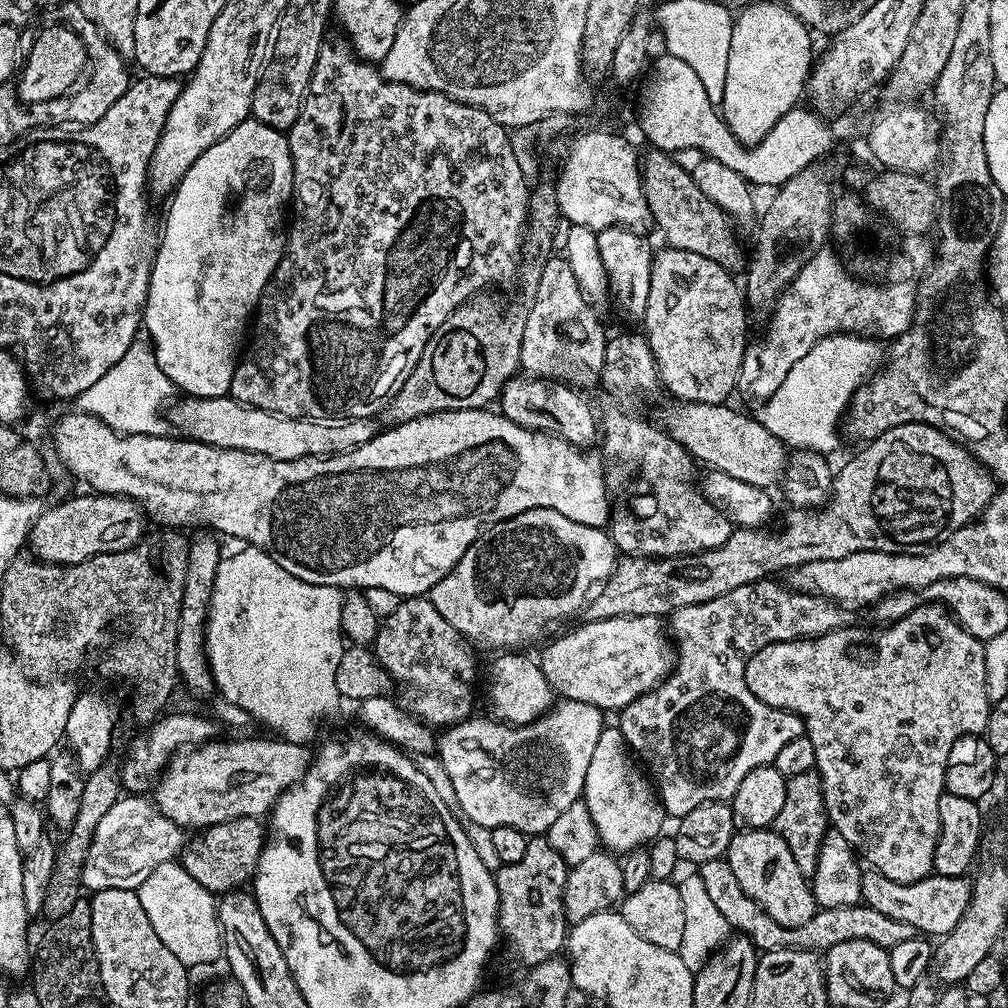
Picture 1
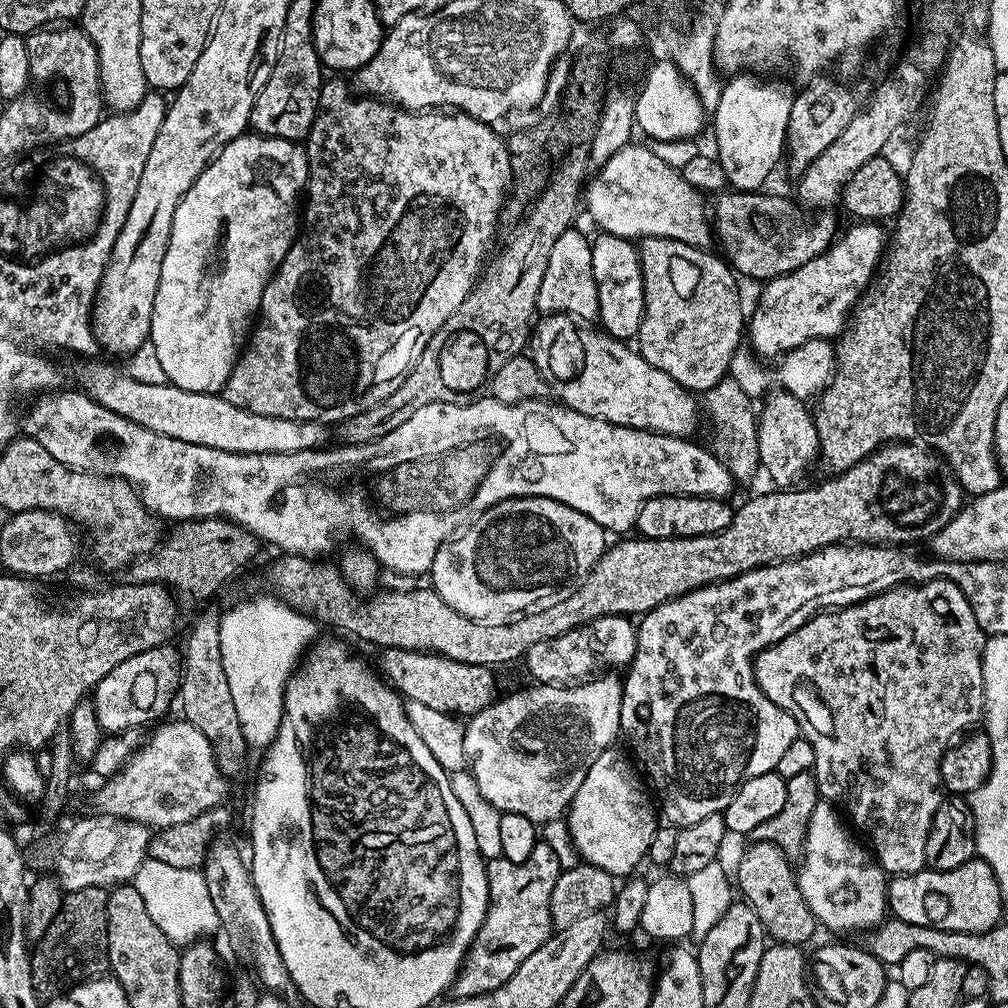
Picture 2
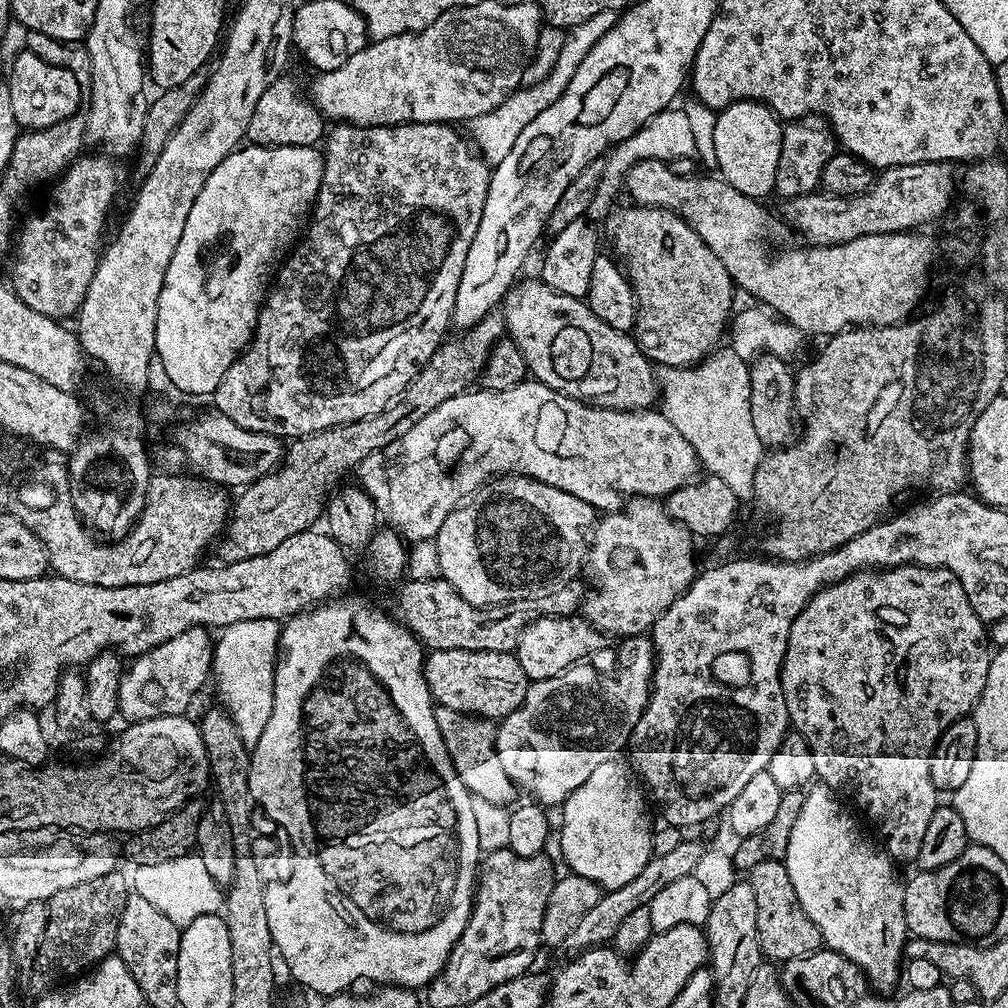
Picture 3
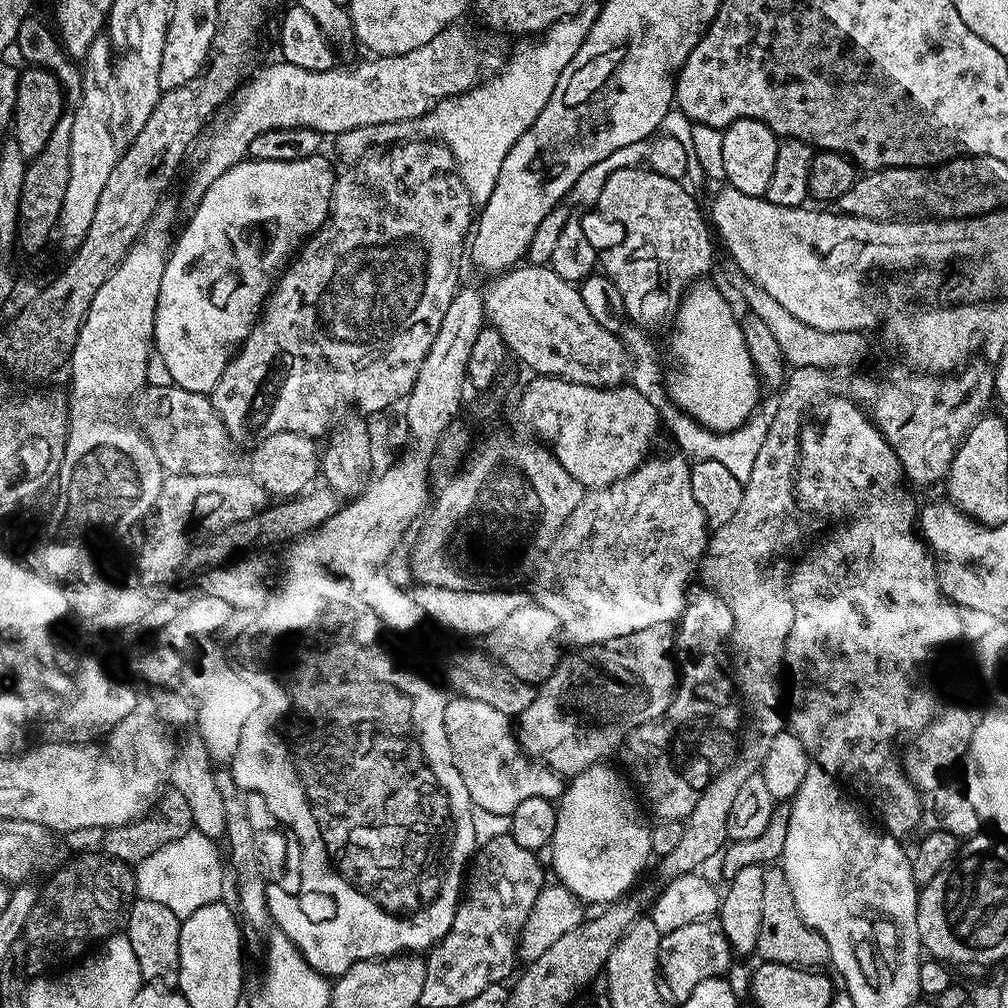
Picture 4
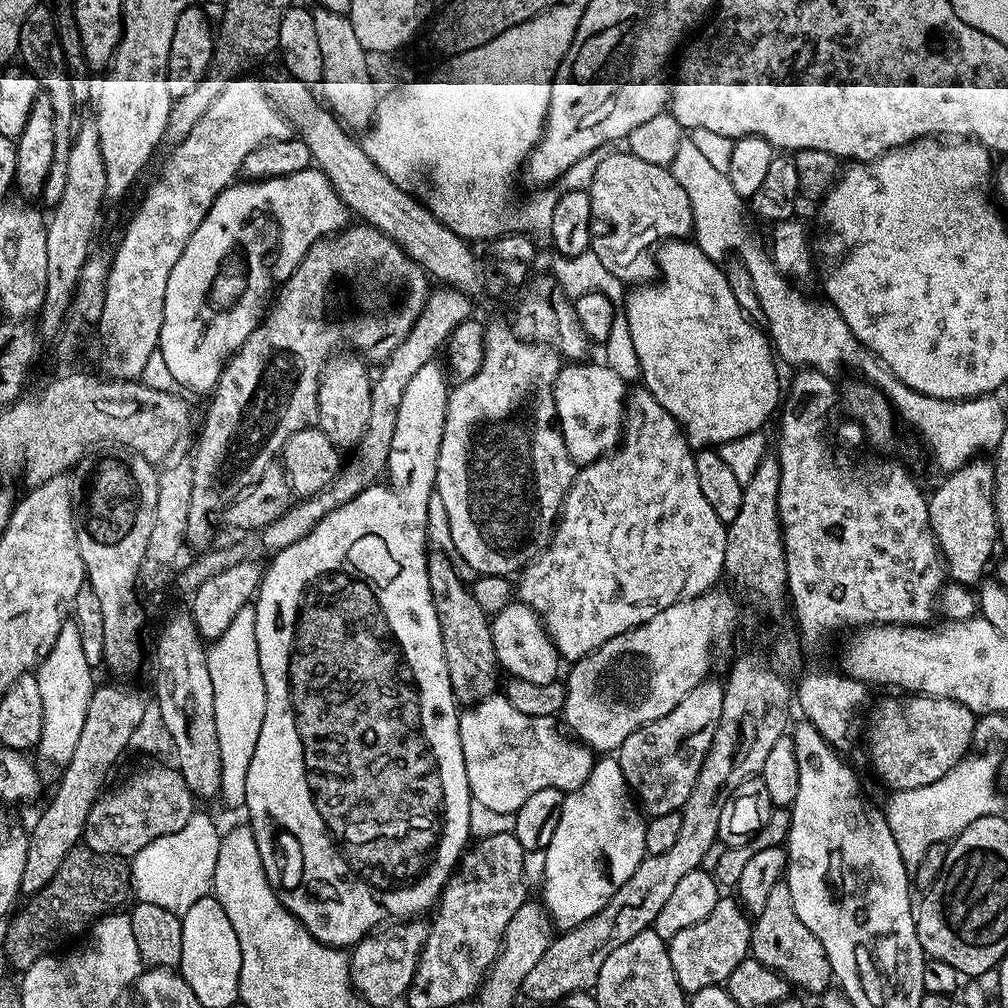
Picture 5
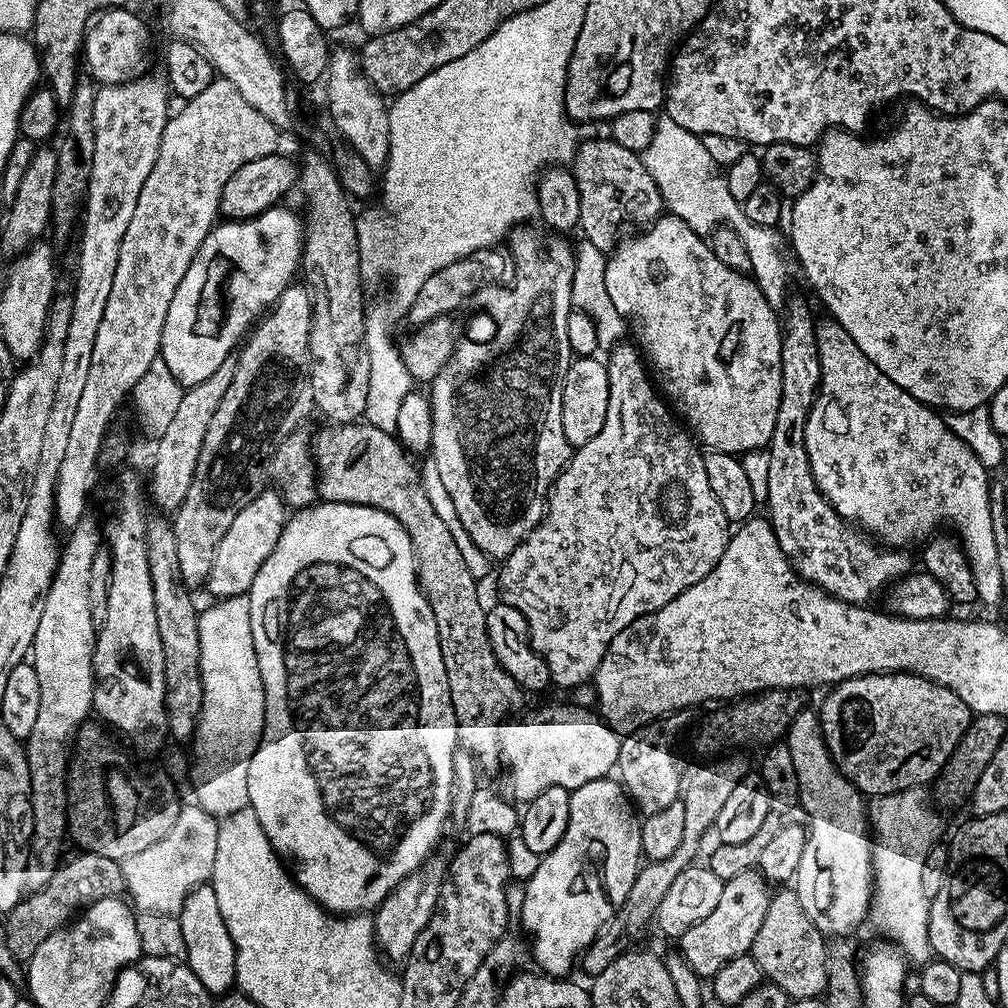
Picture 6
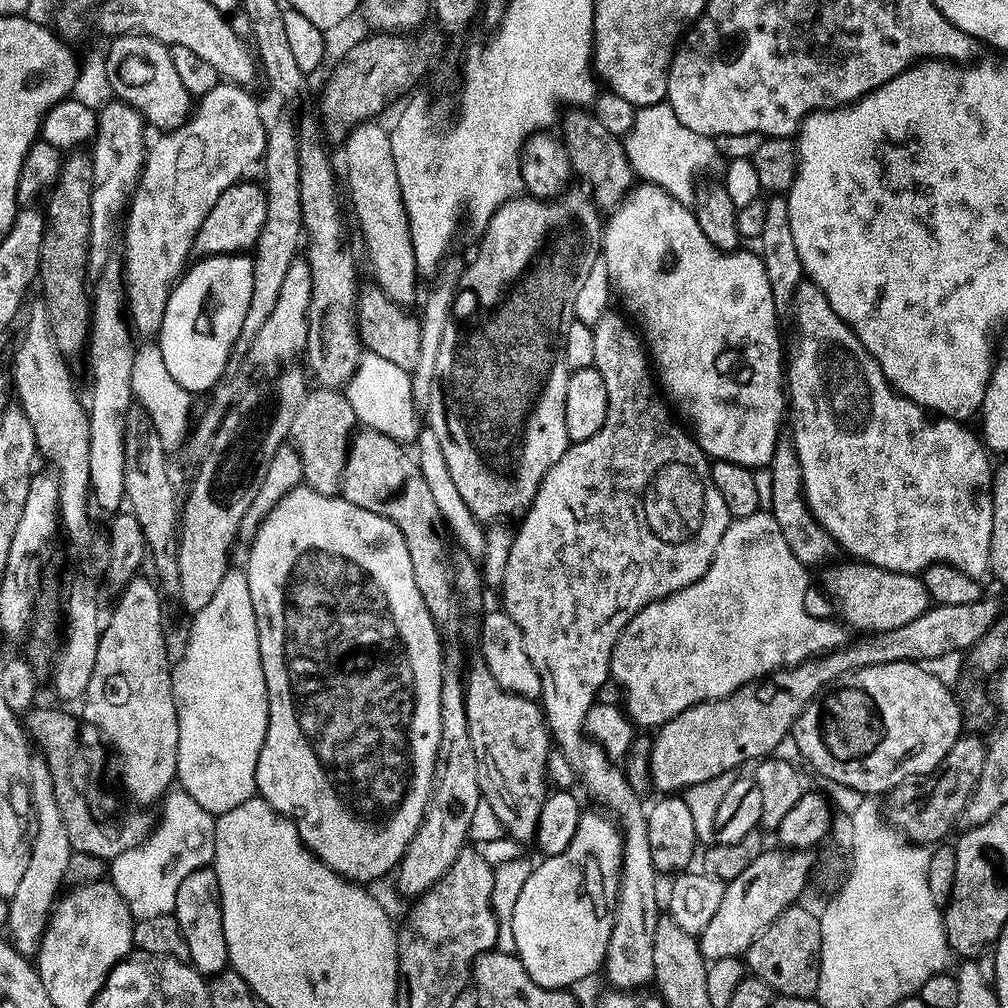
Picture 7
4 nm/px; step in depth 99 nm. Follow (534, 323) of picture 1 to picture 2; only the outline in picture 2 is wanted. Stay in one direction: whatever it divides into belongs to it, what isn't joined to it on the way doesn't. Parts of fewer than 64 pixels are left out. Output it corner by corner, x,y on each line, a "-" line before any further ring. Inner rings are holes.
574,227
558,237
550,249
550,262
538,290
537,309
544,314
575,316
581,322
592,322
598,317
598,286
594,286
594,270
590,266
592,240

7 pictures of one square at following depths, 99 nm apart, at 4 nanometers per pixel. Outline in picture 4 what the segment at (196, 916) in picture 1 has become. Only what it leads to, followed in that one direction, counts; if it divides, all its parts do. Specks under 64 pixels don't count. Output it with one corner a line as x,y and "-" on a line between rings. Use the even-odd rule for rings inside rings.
184,836
178,842
170,842
172,852
184,852
184,860
188,860
188,868
192,868
192,872
168,872
168,868
164,868
164,852
168,852
167,846
162,846
162,850
158,850
154,854
150,854
150,858
146,858
142,863
135,865
136,874
136,890
141,900
149,900
150,902
159,902
162,906
174,910
174,914
178,917
185,918
192,914
194,910
199,910
202,906
209,906
210,903
219,901
224,895
224,868
226,872
226,864
220,861
220,852
217,841
199,840
198,838
188,838

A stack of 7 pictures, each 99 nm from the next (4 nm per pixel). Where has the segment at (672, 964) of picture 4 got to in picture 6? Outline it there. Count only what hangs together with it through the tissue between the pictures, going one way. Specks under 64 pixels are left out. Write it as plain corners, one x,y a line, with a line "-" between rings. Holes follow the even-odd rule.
753,870
746,874
737,874
735,878
724,881
724,889
718,903
715,904
714,910
707,918
702,918
698,926
690,926
686,934
678,938
678,955
688,963
690,970
702,978
710,978
730,962
730,958
738,958
751,953
754,946
754,938
758,938
758,929
762,927
762,921
766,919
766,906
770,906
772,901
773,889
767,880
760,875
759,871

